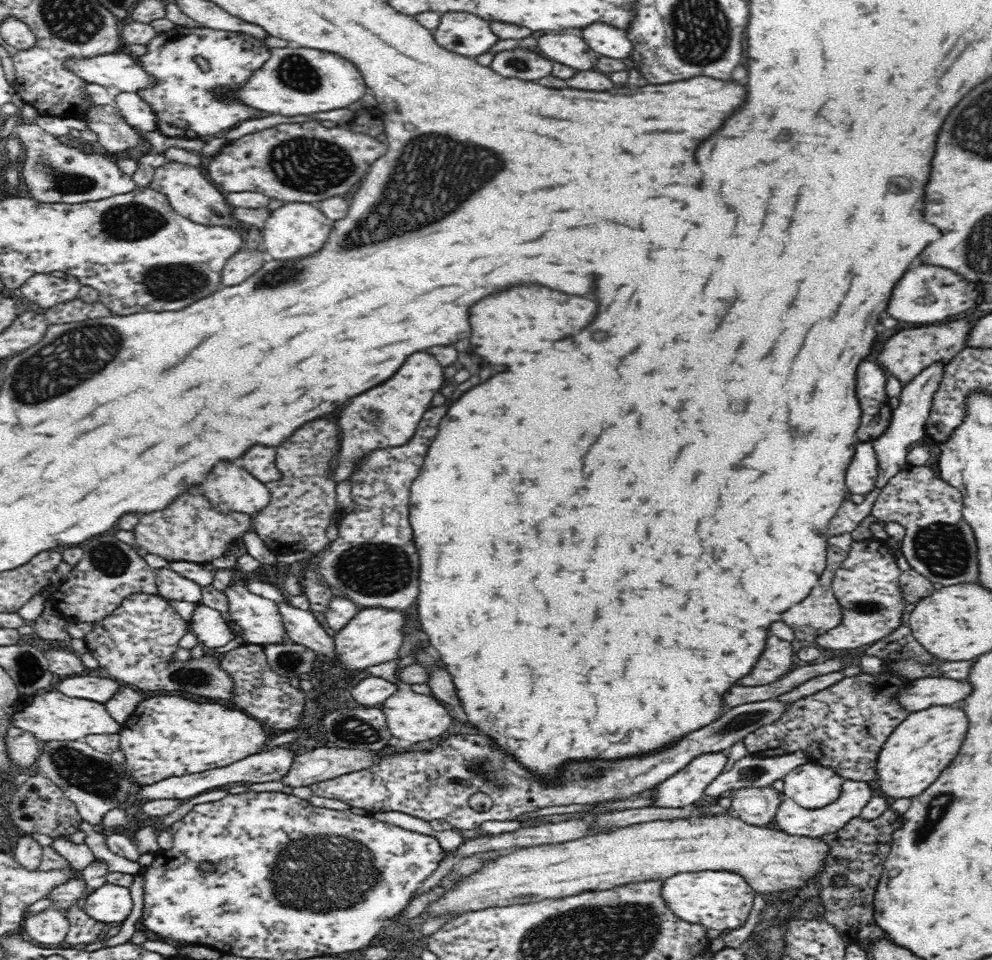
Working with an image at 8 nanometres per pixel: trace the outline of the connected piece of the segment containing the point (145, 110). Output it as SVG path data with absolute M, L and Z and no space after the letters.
M116 92L114 104L130 126L141 132L150 132L156 129L156 115L138 93Z

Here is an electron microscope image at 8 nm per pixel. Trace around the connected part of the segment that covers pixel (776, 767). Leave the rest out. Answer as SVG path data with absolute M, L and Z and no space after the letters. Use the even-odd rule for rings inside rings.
M806 750L775 757L745 756L734 763L727 772L720 773L705 788L704 794L720 797L733 790L746 787L763 787L783 778L798 766L808 763Z

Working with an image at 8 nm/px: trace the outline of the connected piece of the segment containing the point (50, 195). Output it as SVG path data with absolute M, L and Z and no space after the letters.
M36 123L16 125L13 136L20 140L21 151L26 152L21 174L28 188L28 195L33 200L42 203L79 204L126 195L137 187L131 176L105 155L89 154L75 148L74 144L64 144Z

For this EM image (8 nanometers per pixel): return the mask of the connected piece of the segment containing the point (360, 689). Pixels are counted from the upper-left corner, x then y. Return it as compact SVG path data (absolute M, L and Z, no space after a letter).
M370 676L358 682L358 685L352 690L352 697L359 707L373 708L381 707L396 692L397 686L388 680Z

